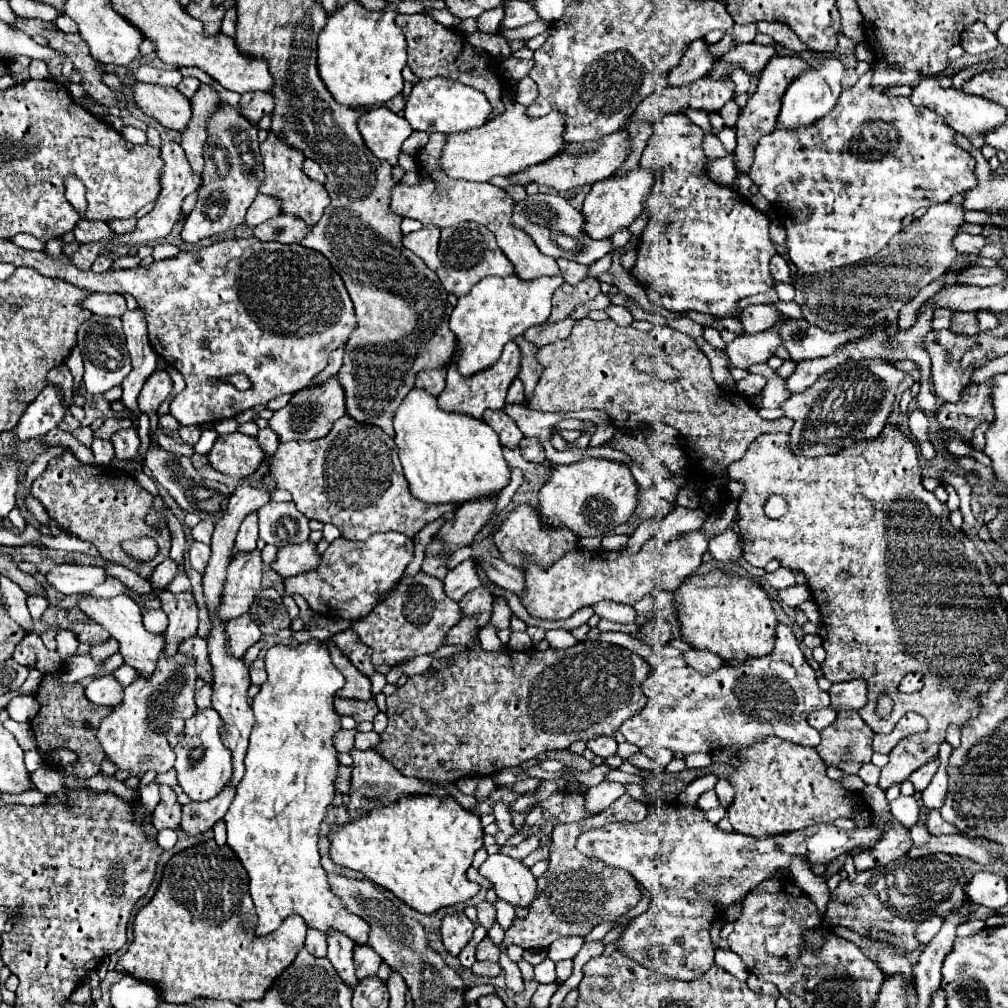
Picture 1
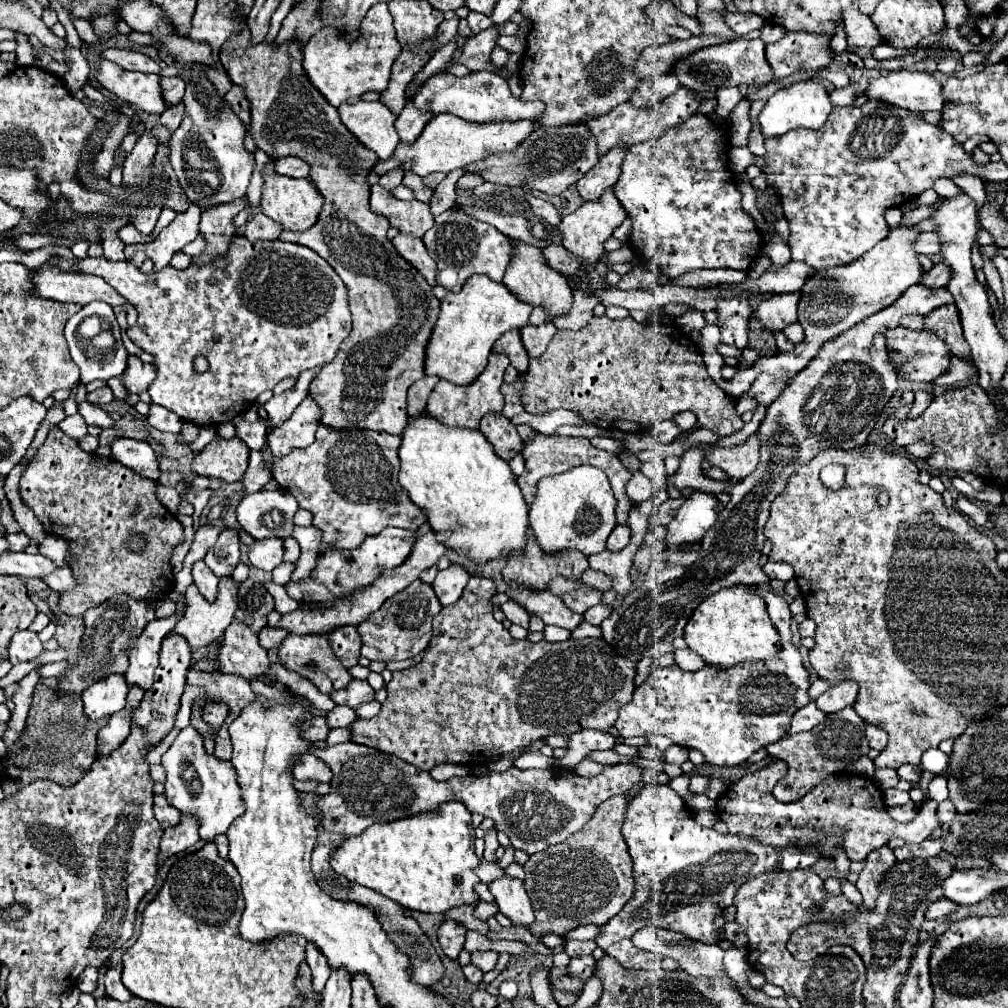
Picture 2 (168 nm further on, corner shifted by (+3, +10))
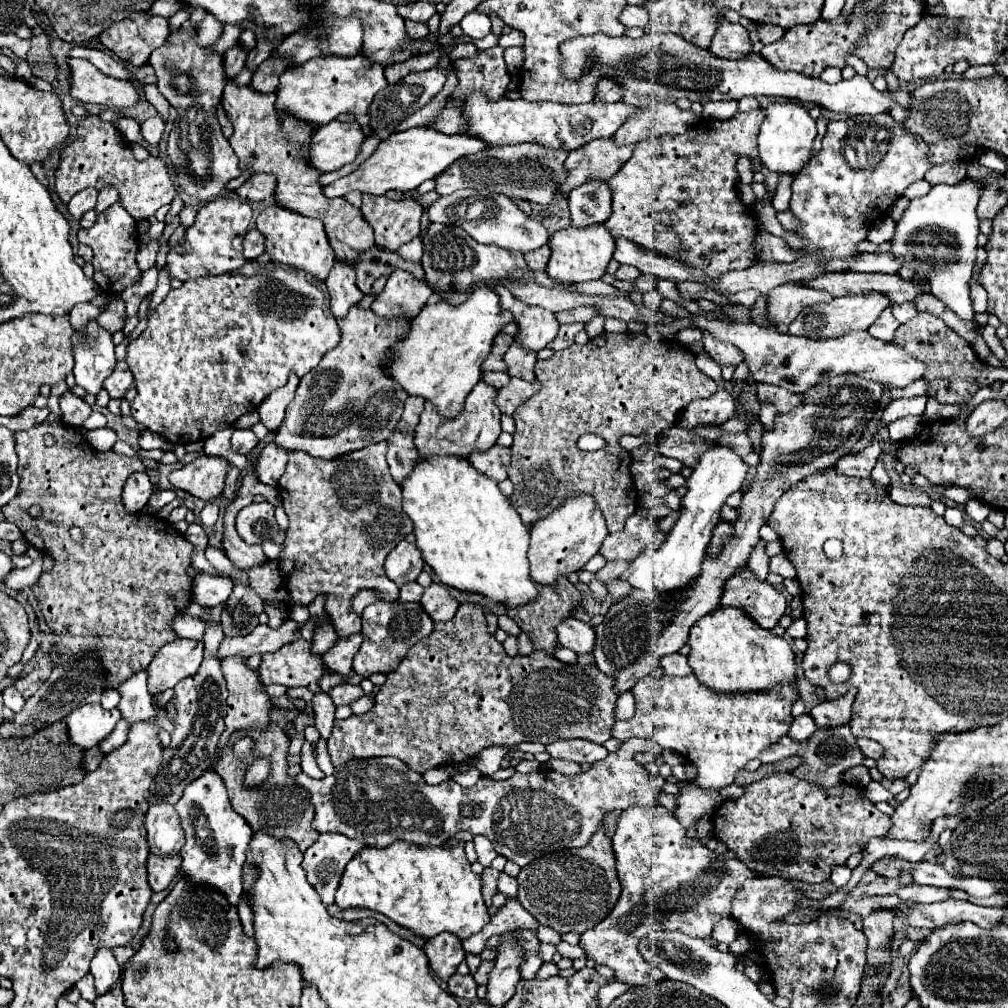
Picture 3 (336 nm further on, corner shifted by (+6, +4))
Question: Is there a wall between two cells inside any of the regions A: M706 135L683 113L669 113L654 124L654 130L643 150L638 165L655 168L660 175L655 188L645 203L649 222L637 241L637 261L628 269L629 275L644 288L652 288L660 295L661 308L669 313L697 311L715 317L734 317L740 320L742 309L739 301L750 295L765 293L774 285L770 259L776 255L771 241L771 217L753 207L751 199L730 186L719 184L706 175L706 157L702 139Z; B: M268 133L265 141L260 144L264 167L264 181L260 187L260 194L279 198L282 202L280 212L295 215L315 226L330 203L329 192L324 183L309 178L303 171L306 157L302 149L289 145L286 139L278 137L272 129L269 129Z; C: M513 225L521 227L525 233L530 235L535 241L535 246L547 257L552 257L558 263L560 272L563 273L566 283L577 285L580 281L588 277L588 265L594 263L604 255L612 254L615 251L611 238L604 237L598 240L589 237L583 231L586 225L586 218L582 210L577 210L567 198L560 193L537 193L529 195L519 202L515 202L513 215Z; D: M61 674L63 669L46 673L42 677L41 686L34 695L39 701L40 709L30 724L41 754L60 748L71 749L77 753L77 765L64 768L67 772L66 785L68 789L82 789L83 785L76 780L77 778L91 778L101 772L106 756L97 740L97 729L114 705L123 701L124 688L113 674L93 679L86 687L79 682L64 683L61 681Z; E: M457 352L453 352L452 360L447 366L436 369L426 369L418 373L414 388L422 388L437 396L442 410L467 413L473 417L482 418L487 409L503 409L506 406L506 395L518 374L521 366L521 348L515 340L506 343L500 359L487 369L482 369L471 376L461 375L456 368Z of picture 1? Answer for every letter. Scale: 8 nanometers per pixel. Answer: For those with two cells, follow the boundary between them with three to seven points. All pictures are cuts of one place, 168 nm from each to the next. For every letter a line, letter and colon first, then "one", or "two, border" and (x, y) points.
A: one
B: one
C: two, border (556, 260), (562, 257), (587, 265)
D: two, border (85, 687), (84, 693), (89, 700), (111, 708)
E: two, border (446, 366), (445, 383), (438, 396)

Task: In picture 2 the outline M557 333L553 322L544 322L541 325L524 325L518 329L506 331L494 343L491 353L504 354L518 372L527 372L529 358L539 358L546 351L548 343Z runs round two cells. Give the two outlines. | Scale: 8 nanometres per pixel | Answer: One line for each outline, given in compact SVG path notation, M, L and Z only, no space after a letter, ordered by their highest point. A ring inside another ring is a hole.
M544 322L538 326L526 324L519 329L519 333L528 357L539 358L546 351L548 343L557 333L557 329L553 322Z
M518 329L506 331L494 343L491 353L506 355L509 359L509 364L513 365L520 374L528 370L529 357L525 353L524 344L521 343L521 335Z

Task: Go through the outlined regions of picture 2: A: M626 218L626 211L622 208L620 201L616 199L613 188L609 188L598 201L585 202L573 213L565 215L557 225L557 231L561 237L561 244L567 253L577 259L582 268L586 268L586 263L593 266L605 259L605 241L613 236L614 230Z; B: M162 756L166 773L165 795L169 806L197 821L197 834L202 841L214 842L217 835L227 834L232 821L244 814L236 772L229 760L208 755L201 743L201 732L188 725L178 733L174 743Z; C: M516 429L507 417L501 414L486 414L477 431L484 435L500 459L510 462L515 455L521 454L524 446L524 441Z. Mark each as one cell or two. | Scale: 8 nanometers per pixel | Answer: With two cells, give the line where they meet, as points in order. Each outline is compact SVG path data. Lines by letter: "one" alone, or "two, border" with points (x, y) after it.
A: one
B: one
C: one

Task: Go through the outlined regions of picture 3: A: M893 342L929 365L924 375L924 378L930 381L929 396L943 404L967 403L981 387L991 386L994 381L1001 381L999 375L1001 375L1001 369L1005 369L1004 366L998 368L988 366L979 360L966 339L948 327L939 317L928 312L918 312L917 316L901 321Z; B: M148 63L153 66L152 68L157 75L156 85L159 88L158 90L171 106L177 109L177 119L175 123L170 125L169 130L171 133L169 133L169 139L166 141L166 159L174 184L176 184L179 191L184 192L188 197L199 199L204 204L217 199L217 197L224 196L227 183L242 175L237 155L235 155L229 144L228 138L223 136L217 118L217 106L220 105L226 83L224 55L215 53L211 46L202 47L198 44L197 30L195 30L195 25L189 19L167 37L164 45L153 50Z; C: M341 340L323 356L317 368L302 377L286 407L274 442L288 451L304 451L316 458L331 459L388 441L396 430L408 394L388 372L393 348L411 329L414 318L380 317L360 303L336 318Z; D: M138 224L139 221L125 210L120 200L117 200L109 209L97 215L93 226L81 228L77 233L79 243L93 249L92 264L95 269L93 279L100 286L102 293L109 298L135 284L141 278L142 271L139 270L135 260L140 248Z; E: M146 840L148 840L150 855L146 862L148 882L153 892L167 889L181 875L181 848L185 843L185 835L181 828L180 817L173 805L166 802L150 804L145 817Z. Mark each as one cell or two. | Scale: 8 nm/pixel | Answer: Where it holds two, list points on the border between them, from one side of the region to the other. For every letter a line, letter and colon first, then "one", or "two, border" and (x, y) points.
A: one
B: one
C: one
D: one
E: two, border (150, 853), (155, 852), (159, 855), (179, 853)

